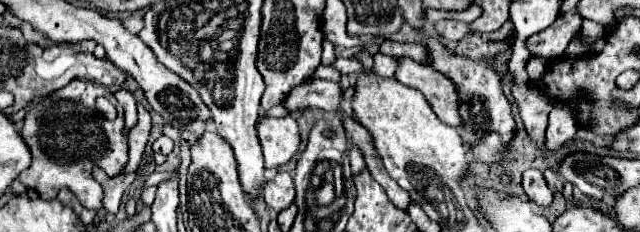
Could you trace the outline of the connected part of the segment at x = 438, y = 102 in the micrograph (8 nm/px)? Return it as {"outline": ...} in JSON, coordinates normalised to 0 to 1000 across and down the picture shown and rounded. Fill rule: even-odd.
{"outline":[[[617,241],[617,259],[620,259],[617,336],[633,371],[658,388],[664,431],[670,440],[670,457],[677,466],[677,483],[686,500],[689,526],[702,543],[717,543],[720,534],[714,483],[717,422],[708,353],[689,310],[683,310],[680,293],[658,284],[636,241]]]}

